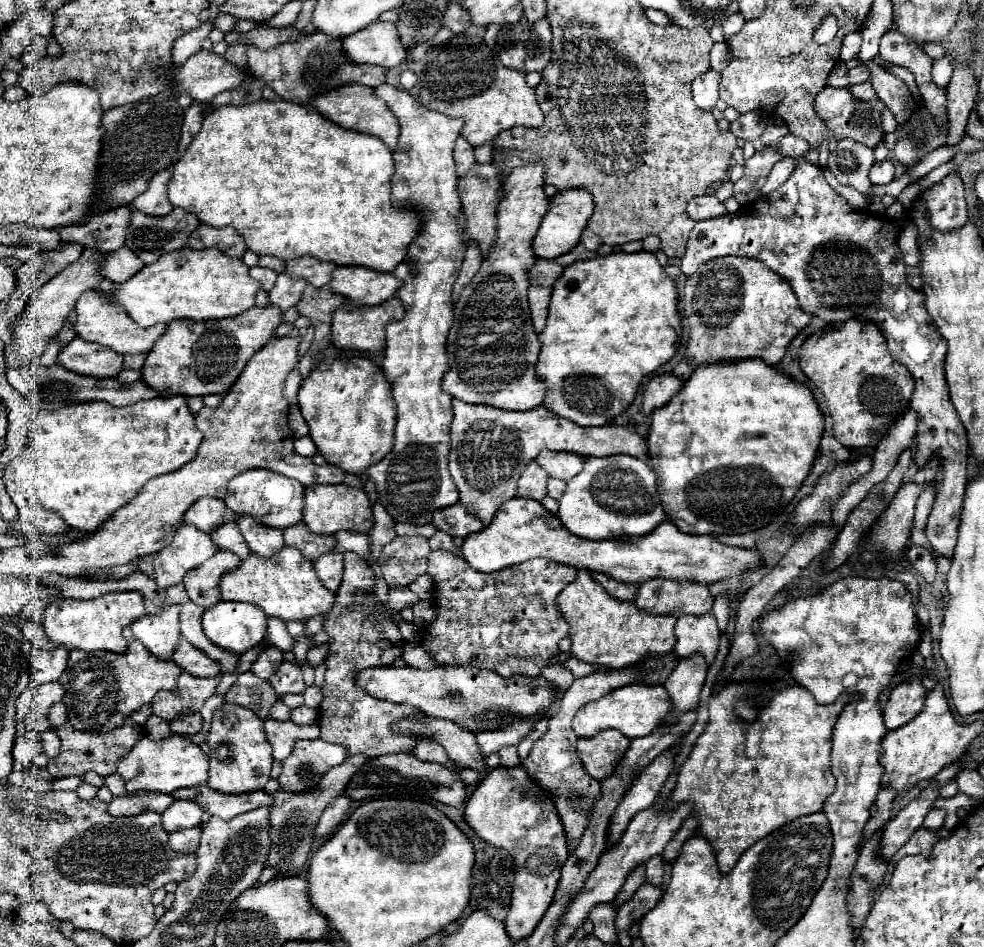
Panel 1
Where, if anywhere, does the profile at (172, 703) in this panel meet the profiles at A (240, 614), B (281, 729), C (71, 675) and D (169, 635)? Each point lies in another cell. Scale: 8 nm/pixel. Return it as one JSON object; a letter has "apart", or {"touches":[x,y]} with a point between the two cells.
{"A":"apart","B":"apart","C":{"touches":[166,689]},"D":"apart"}

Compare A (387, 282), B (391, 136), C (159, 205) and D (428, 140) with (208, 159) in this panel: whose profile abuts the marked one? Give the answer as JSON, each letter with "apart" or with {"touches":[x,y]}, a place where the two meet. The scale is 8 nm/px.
{"A":{"touches":[365,267]},"B":{"touches":[349,129]},"C":{"touches":[166,188]},"D":{"touches":[411,242]}}

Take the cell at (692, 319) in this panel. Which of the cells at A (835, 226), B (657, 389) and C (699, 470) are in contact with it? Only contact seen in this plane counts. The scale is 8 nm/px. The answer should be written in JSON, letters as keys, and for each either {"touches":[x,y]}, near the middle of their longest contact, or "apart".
{"A":{"touches":[766,268]},"B":{"touches":[678,375]},"C":{"touches":[732,361]}}

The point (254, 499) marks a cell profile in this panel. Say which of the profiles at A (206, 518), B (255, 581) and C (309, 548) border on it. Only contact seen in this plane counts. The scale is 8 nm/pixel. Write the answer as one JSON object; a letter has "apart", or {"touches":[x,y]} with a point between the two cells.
{"A":{"touches":[228,507]},"B":"apart","C":{"touches":[291,524]}}

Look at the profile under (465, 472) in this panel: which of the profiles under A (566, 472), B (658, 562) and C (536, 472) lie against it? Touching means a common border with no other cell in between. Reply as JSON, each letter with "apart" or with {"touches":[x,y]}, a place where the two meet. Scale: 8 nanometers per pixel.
{"A":{"touches":[558,451]},"B":{"touches":[498,509]},"C":{"touches":[520,475]}}

